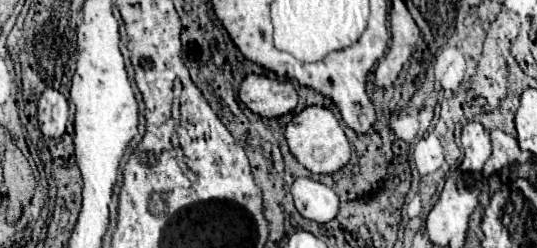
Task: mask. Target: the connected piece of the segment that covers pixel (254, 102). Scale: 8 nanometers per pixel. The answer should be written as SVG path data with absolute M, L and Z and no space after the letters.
M248 75L240 85L238 97L252 113L266 119L282 117L294 111L298 103L292 83L268 75Z

